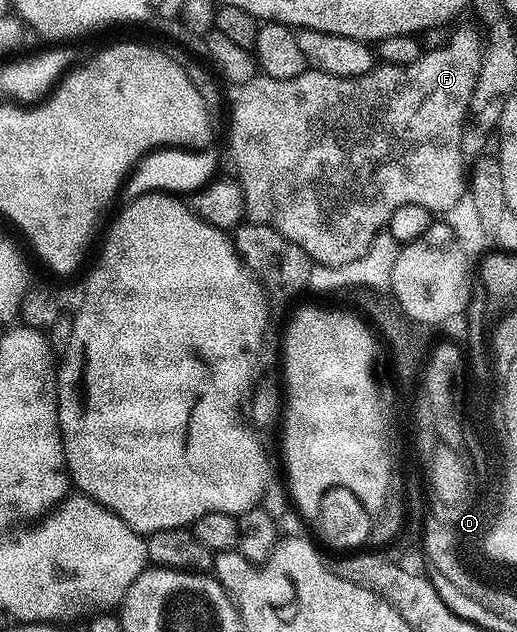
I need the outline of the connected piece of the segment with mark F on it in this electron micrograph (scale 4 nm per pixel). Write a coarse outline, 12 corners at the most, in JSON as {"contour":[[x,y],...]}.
{"contour":[[475,29],[235,91],[247,221],[358,260],[466,194]]}

